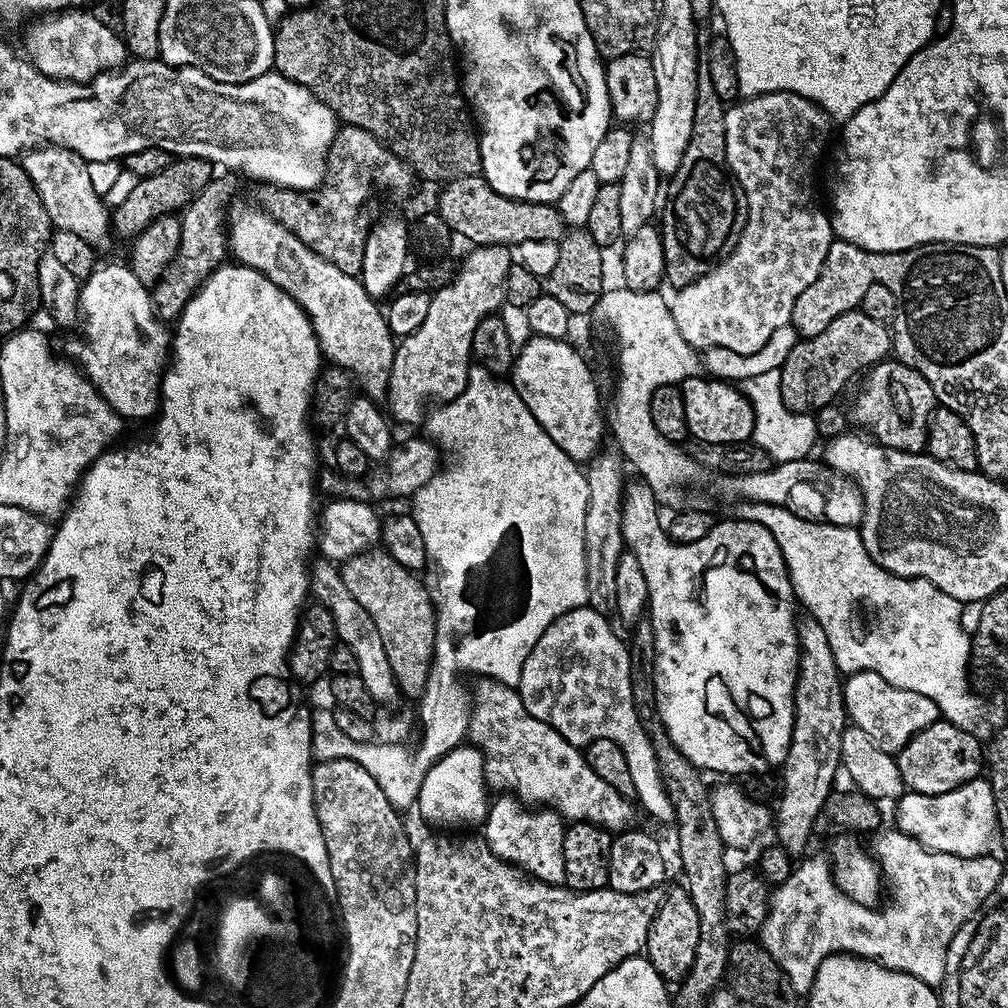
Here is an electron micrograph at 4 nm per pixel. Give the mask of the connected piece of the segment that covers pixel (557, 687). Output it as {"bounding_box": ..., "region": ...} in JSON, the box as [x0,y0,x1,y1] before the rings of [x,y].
{"bounding_box":[516,605,674,825],"region":[[[588,605],[576,607],[567,611],[546,628],[541,638],[535,643],[526,662],[523,663],[522,673],[516,685],[522,704],[531,717],[551,726],[561,734],[571,745],[583,748],[595,739],[610,739],[626,754],[626,763],[630,765],[630,778],[634,781],[635,799],[656,820],[671,825],[674,817],[670,798],[666,794],[666,786],[662,782],[662,774],[658,772],[658,758],[654,758],[654,746],[634,708],[633,686],[630,682],[631,649],[629,645],[612,630],[609,617]]]}

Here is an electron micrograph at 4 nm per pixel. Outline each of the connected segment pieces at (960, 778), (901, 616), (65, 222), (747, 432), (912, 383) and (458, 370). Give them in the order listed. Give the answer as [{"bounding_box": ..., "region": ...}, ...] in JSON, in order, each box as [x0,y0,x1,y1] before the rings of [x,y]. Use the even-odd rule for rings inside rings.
[{"bounding_box":[894,718,986,796],"region":[[[941,718],[910,738],[905,748],[894,757],[907,791],[937,796],[977,779],[981,775],[986,752],[980,738]]]},{"bounding_box":[738,502,974,688],"region":[[[744,502],[738,516],[741,520],[753,520],[766,526],[774,542],[778,542],[795,599],[799,603],[801,600],[805,608],[803,611],[813,616],[822,630],[826,630],[826,642],[830,642],[834,662],[841,673],[877,672],[886,678],[886,682],[901,688],[903,684],[912,684],[912,676],[916,676],[916,680],[924,680],[924,672],[920,672],[920,668],[928,668],[932,652],[956,652],[956,656],[964,656],[964,648],[974,648],[972,640],[964,644],[964,636],[960,636],[961,628],[956,628],[956,605],[959,600],[950,598],[950,594],[938,590],[938,586],[929,580],[895,576],[882,565],[875,564],[870,554],[866,554],[866,546],[855,527],[820,520],[819,524],[790,509],[778,504]]]},{"bounding_box":[22,146,110,242],"region":[[[45,146],[23,153],[22,163],[56,228],[65,228],[93,242],[99,242],[104,235],[109,235],[110,212],[101,193],[96,193],[92,185],[92,176],[88,173],[89,161],[68,148]]]},{"bounding_box":[679,377,755,444],"region":[[[690,377],[679,385],[686,406],[686,426],[693,441],[701,444],[742,444],[752,440],[755,411],[735,383],[709,378]]]},{"bounding_box":[852,358,938,453],"region":[[[885,358],[872,365],[863,380],[864,385],[852,404],[852,416],[865,428],[863,431],[872,432],[868,433],[871,439],[884,448],[923,453],[928,437],[928,419],[938,407],[930,382],[926,382],[918,370],[895,358]]]},{"bounding_box":[386,244,513,425],"region":[[[481,244],[473,247],[471,251],[464,261],[459,261],[455,276],[449,284],[431,293],[430,311],[426,314],[426,318],[422,318],[422,326],[412,328],[409,336],[404,341],[401,339],[396,345],[388,379],[386,412],[397,425],[398,423],[419,425],[426,416],[424,404],[457,400],[463,394],[468,384],[468,370],[473,363],[474,330],[478,330],[478,322],[482,322],[482,318],[499,313],[504,304],[506,270],[510,270],[513,264],[511,251],[503,244]]]}]

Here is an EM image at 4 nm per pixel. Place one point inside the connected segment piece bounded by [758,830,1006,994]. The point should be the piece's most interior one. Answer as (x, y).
(809, 918)

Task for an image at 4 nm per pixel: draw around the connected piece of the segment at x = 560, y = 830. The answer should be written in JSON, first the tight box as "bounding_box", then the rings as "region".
{"bounding_box":[482,794,566,886],"region":[[[500,794],[491,801],[488,817],[482,825],[482,839],[488,843],[490,850],[496,857],[519,868],[521,872],[527,874],[531,879],[541,880],[543,884],[560,886],[564,884],[566,878],[566,858],[562,858],[565,827],[565,821],[556,812],[533,810],[511,794]]]}

